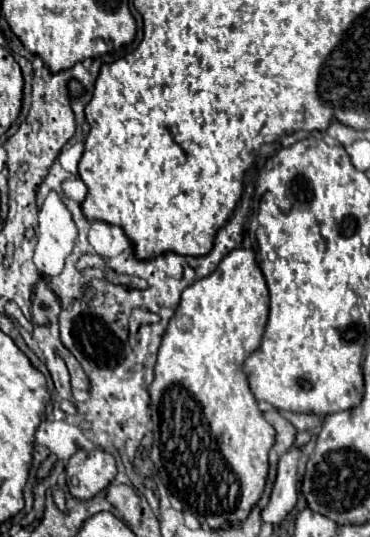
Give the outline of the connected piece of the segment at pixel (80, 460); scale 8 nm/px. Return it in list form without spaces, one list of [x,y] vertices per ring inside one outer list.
[[[81,448],[71,456],[65,474],[69,480],[67,486],[71,496],[79,500],[89,500],[109,486],[109,482],[117,474],[117,466],[115,458],[109,452],[99,448],[87,452]]]

